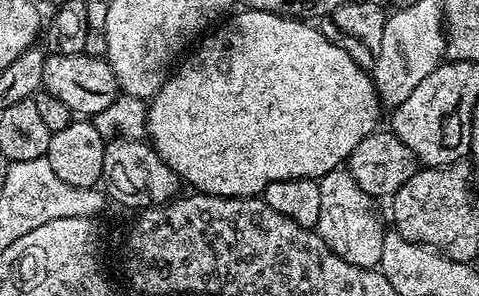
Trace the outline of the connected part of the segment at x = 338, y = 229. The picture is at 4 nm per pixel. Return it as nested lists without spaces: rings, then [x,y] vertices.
[[[341,167],[332,169],[319,178],[319,219],[315,226],[321,238],[347,263],[372,269],[378,266],[384,234],[373,214],[374,198],[367,196],[349,173]]]

